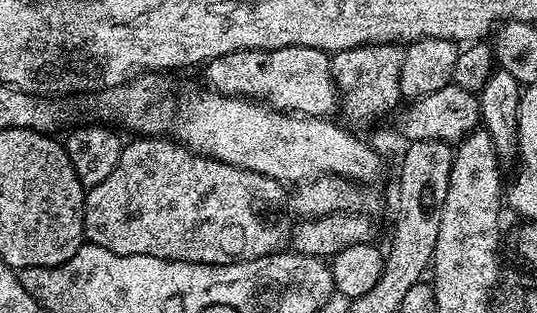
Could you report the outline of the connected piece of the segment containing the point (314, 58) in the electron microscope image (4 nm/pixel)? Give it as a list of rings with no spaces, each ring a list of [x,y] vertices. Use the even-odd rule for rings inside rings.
[[[305,46],[273,50],[235,50],[211,59],[203,67],[209,87],[218,94],[250,98],[273,110],[309,118],[328,118],[338,110],[336,79],[332,77],[332,59],[325,51]]]

